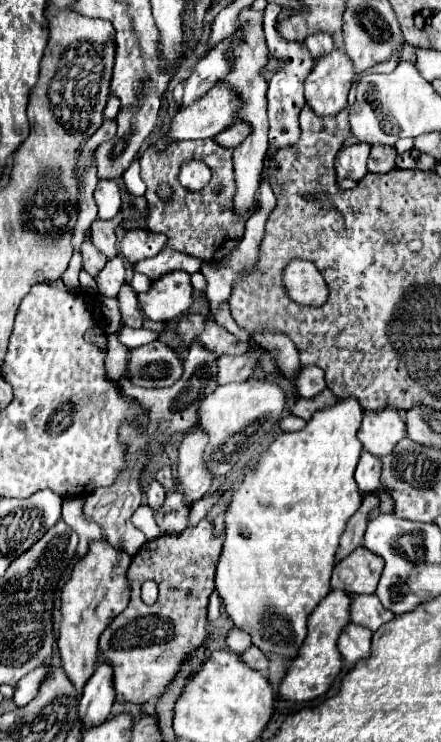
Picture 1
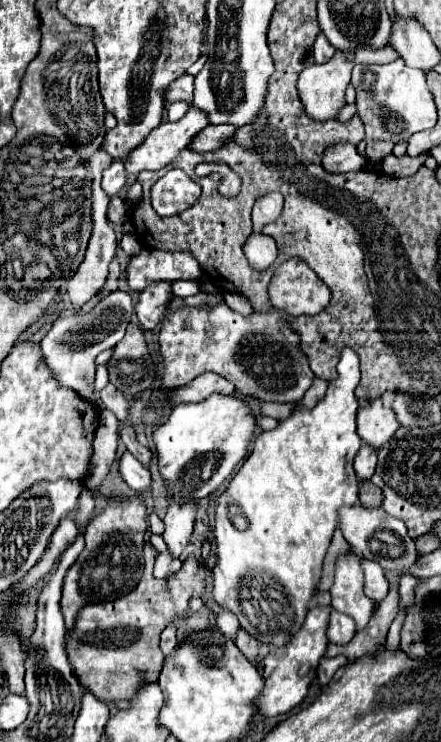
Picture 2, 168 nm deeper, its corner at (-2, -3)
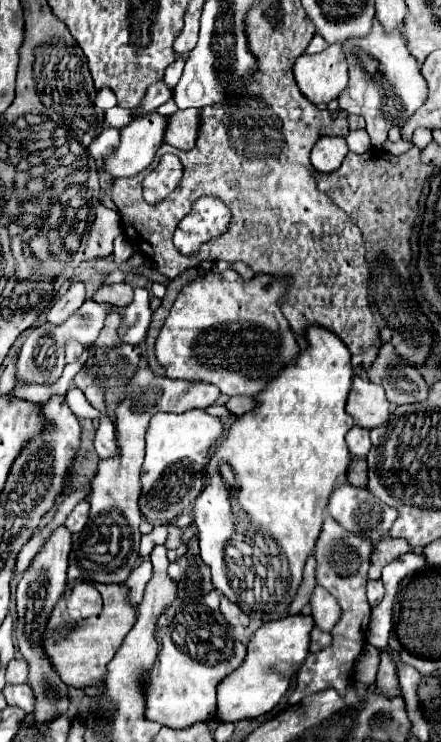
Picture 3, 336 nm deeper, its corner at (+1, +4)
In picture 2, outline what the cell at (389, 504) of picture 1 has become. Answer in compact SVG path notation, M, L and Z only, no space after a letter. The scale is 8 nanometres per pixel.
M360 482L360 504L364 508L380 508L384 494L372 482Z

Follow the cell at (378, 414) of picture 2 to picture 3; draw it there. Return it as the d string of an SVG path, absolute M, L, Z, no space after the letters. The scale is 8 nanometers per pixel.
M355 375L347 397L347 413L355 419L357 425L363 425L363 429L373 429L375 425L387 421L391 403L387 401L381 385Z

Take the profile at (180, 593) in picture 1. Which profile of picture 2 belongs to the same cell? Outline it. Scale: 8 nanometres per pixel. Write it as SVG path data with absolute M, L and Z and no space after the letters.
M150 542L144 544L144 556L146 568L138 586L116 600L86 606L78 614L74 630L66 636L66 652L74 674L80 684L102 702L132 700L146 684L158 682L164 666L164 654L158 648L160 634L166 626L170 626L170 622L184 616L192 596L204 594L208 574L212 572L210 566L198 562L194 556L188 556L178 574L168 580L158 580L152 576L158 552Z

